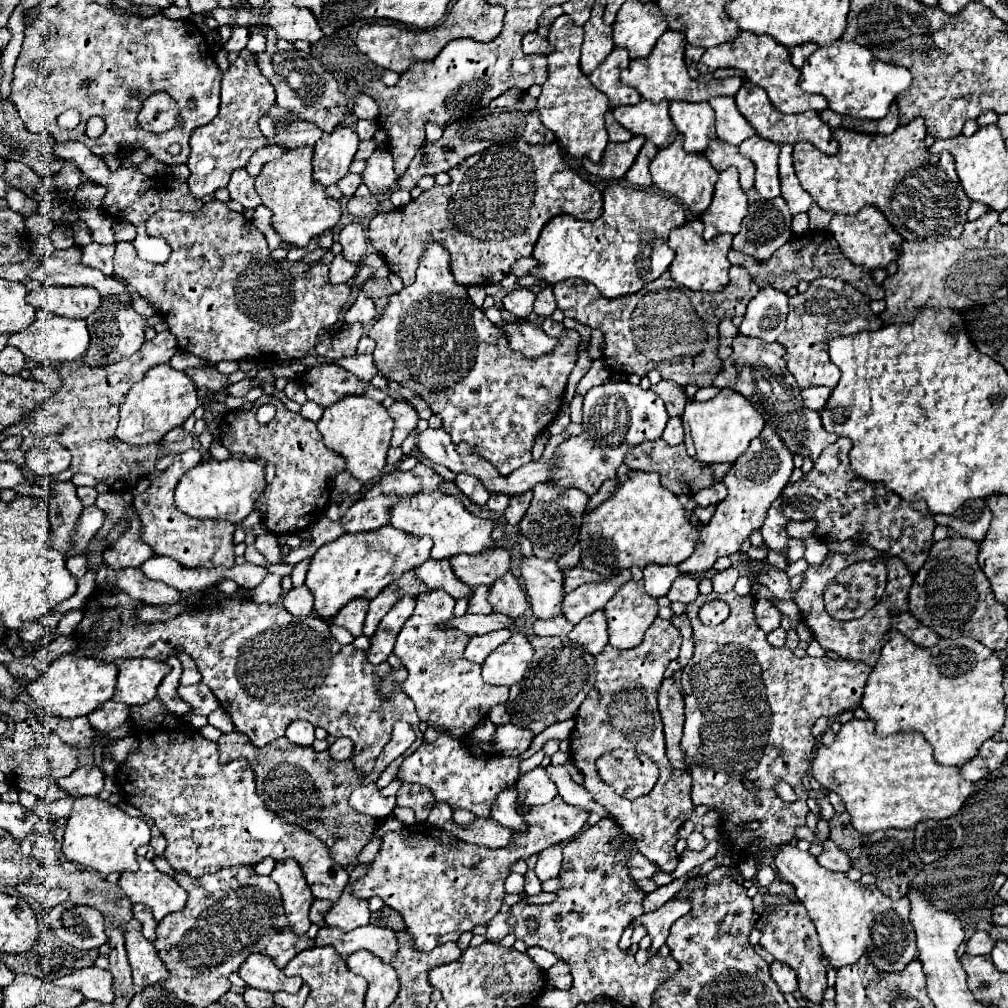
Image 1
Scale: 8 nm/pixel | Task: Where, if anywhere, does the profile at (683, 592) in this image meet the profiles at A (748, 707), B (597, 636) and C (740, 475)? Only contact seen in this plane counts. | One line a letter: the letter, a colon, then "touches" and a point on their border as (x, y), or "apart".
A: touches (694, 600)
B: apart
C: touches (690, 574)

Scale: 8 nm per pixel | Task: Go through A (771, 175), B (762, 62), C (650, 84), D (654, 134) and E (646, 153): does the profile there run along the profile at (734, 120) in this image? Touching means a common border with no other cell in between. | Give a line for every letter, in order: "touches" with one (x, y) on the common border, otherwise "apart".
A: touches (746, 139)
B: apart
C: touches (721, 95)
D: apart
E: apart

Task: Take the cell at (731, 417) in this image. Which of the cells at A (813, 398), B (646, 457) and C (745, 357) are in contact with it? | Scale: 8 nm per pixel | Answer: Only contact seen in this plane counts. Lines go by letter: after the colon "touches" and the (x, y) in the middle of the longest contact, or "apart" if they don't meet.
A: apart
B: touches (693, 457)
C: touches (748, 401)

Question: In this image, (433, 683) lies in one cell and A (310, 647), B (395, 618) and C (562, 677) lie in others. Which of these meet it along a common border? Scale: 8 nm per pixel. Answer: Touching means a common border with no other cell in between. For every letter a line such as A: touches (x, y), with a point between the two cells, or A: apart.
A: touches (408, 695)
B: touches (402, 625)
C: touches (508, 695)

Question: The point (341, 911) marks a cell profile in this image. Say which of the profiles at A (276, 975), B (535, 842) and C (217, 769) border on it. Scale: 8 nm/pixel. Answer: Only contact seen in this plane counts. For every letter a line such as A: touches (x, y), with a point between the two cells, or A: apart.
A: apart
B: touches (356, 895)
C: touches (340, 894)

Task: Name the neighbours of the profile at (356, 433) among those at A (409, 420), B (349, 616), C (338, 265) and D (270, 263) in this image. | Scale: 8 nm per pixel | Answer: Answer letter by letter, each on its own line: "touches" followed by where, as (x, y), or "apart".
A: touches (392, 426)
B: apart
C: apart
D: apart

